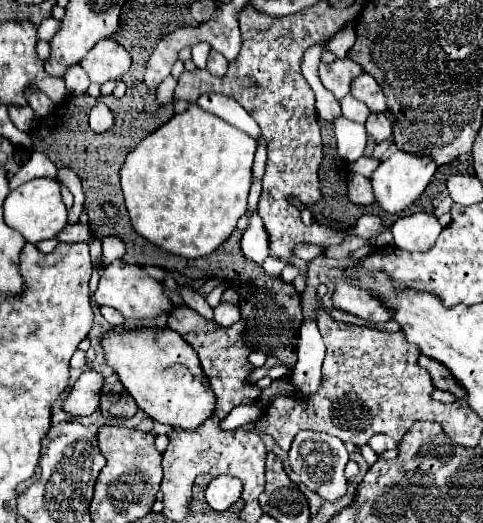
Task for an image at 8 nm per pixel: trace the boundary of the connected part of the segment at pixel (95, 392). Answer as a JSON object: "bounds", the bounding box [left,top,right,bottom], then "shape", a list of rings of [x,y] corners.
{"bounds":[63,370,103,416],"shape":[[[87,370],[75,382],[71,394],[63,400],[63,410],[71,416],[89,416],[99,410],[103,376],[95,370]]]}

